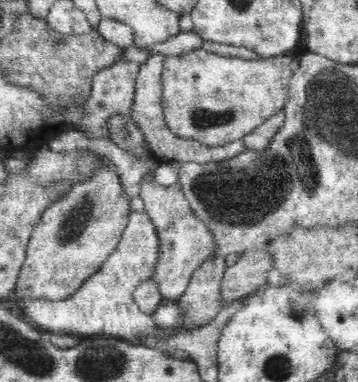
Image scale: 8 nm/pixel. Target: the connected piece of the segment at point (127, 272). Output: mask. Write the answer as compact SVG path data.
M133 211L129 215L127 228L124 230L123 236L119 240L115 252L111 254L103 263L103 266L97 270L91 277L88 277L79 289L75 290L67 299L59 301L51 301L45 298L35 298L32 300L17 301L18 306L24 313L22 318L26 321L33 321L43 331L51 331L51 333L69 333L69 335L94 335L105 332L105 335L119 336L128 341L133 341L143 336L149 337L170 337L178 332L159 330L152 315L148 315L140 311L138 305L133 299L135 288L143 283L143 281L151 280L151 275L155 273L156 266L161 254L159 248L159 236L157 229L147 216L145 211Z

